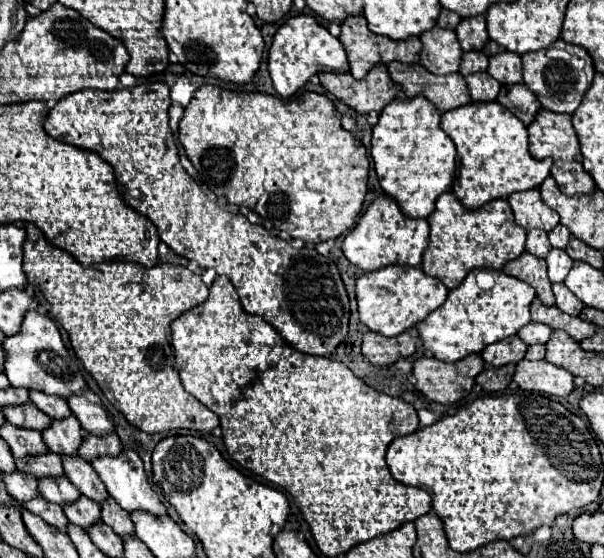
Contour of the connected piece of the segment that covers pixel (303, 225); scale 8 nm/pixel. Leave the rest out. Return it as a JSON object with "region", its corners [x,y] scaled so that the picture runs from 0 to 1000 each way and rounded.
{"region":[[[336,152],[323,163],[316,185],[306,192],[303,213],[296,220],[296,253],[306,263],[310,281],[316,285],[320,299],[326,303],[326,317],[329,324],[349,339],[349,346],[373,349],[379,364],[389,364],[396,371],[412,371],[419,378],[425,378],[439,400],[442,410],[459,410],[475,418],[478,425],[495,425],[505,435],[528,435],[528,432],[541,432],[541,428],[555,428],[565,418],[571,418],[575,410],[581,410],[588,403],[588,392],[598,378],[598,367],[604,360],[604,346],[608,346],[608,306],[611,306],[611,285],[608,285],[608,271],[601,263],[601,256],[584,246],[578,235],[571,235],[565,228],[565,217],[555,210],[555,188],[545,174],[518,167],[518,163],[502,163],[495,174],[482,174],[482,177],[469,177],[469,174],[452,174],[432,163],[392,163],[392,170],[386,163],[366,159],[363,152]]]}

